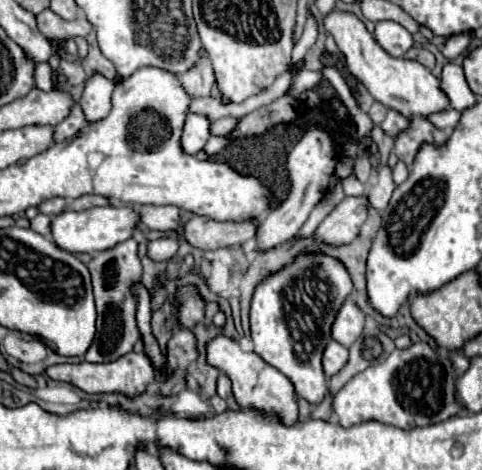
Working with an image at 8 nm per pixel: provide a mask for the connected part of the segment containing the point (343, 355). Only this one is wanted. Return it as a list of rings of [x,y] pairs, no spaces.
[[[331,341],[323,353],[323,369],[327,377],[337,375],[349,361],[349,349],[339,345],[337,341]]]

